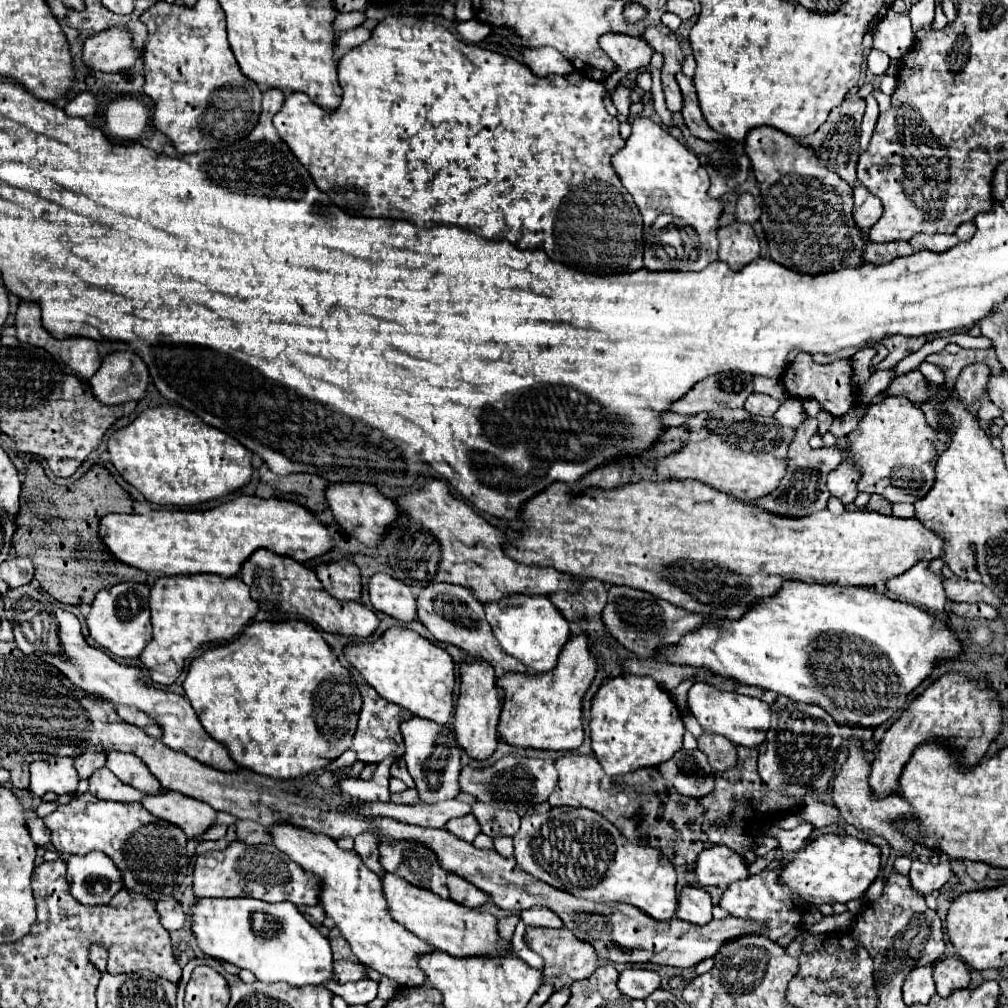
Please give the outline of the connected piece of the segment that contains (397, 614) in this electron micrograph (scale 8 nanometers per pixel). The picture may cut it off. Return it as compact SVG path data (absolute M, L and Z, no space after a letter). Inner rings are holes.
M374 574L368 582L368 592L376 610L406 622L416 618L414 590L400 580L388 574Z

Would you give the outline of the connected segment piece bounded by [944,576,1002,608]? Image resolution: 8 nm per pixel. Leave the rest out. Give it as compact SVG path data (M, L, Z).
M958 576L946 578L944 580L944 590L946 590L948 600L952 600L952 602L968 602L968 604L984 602L984 604L990 604L994 608L998 608L1002 604L994 596L994 592L988 586L984 586L982 582L970 582L970 580L958 578Z

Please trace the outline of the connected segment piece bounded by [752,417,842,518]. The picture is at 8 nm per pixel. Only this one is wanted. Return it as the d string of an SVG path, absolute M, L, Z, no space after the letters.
M808 417L804 424L800 424L796 428L794 434L794 442L790 442L790 454L786 458L788 462L788 470L778 486L778 490L774 490L774 494L766 494L766 498L758 498L758 502L752 502L764 510L770 510L774 514L782 514L788 518L800 518L812 512L820 512L826 508L830 492L826 490L826 476L830 470L834 470L834 466L838 466L842 462L842 450L838 446L830 446L830 448L818 448L812 450L809 440L818 432L818 421L816 418Z

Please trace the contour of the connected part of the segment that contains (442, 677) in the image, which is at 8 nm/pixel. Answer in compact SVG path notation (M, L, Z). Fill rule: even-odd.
M390 628L386 634L378 636L374 642L346 644L344 656L354 670L388 702L410 710L414 716L446 724L454 710L454 662L450 654L428 638L408 628Z

